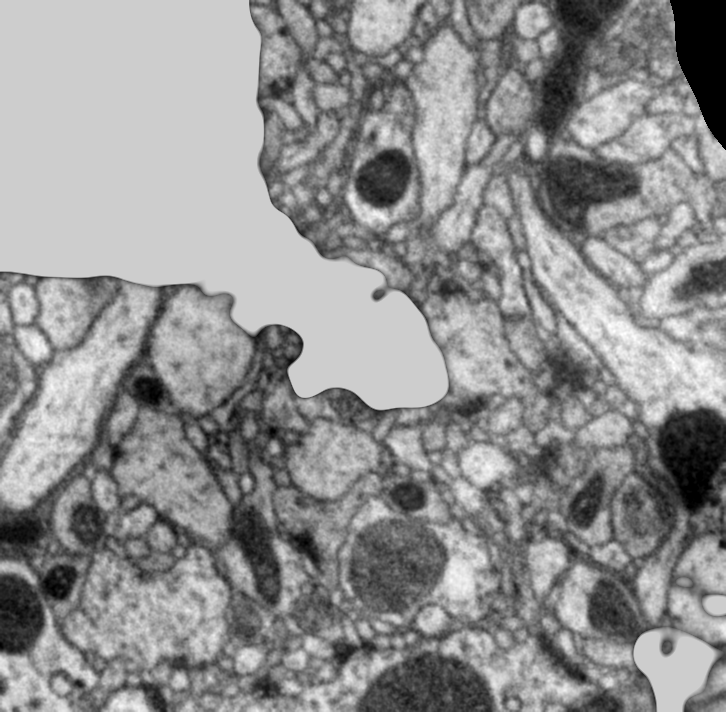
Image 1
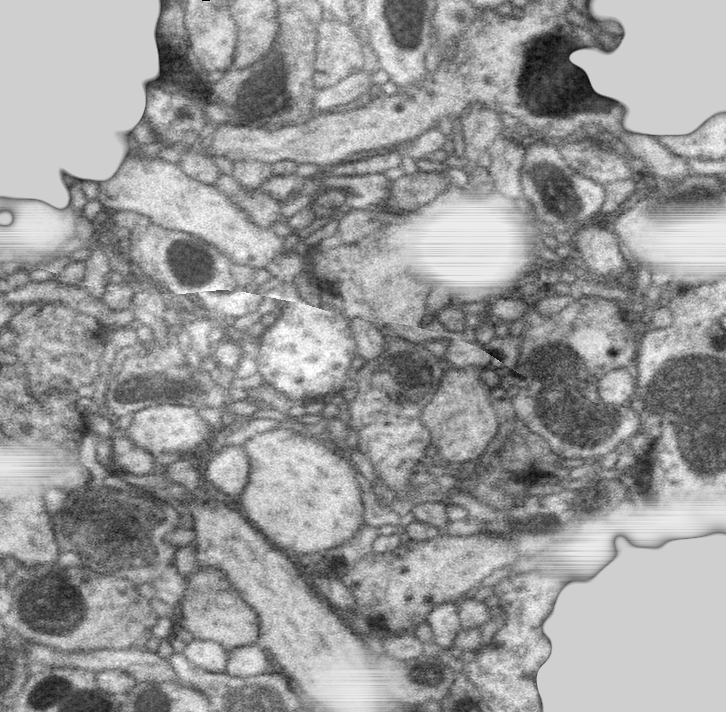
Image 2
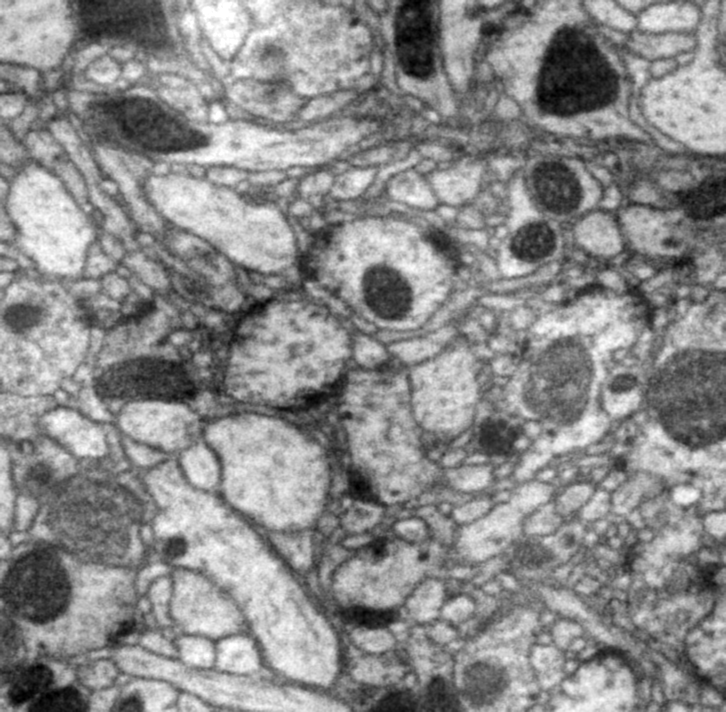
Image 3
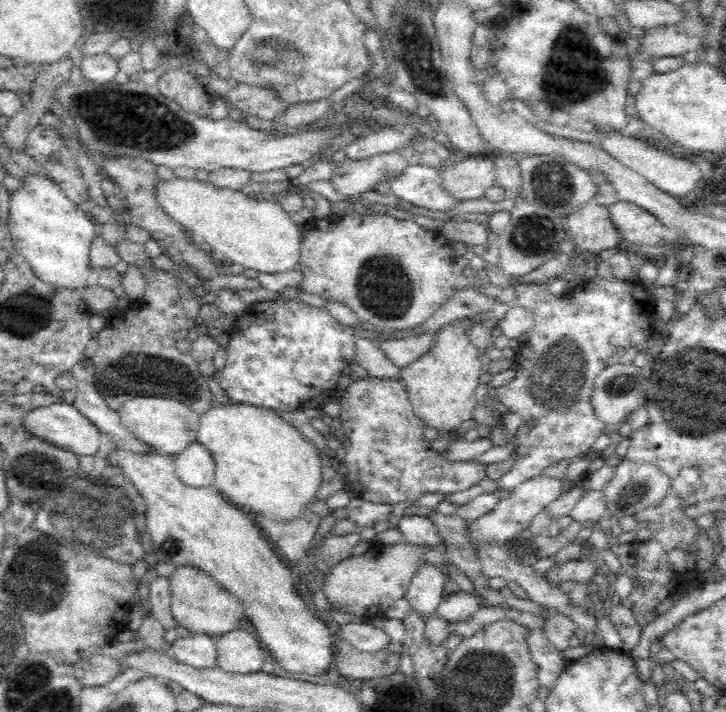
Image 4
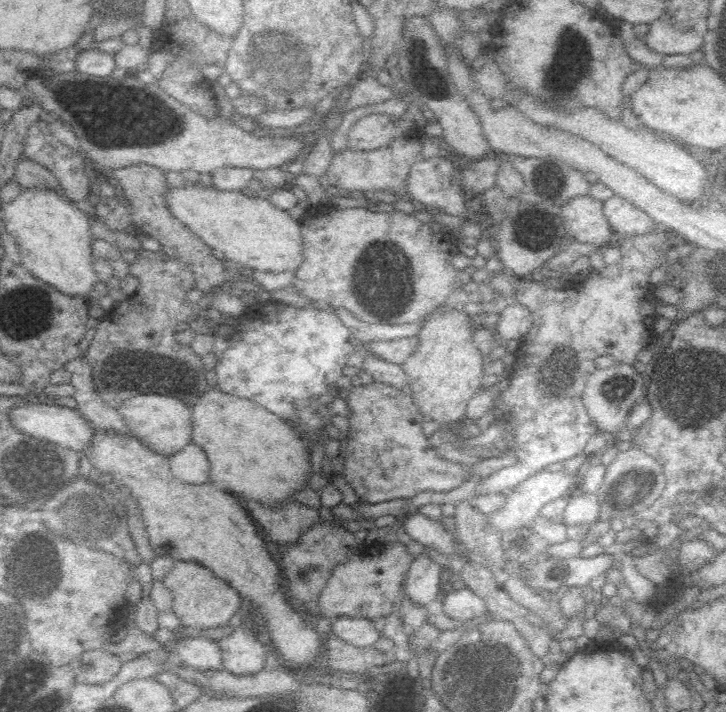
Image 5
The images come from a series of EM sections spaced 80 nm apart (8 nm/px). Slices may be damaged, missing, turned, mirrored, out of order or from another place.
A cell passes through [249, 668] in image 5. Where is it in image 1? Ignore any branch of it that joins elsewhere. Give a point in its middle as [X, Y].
[32, 343]

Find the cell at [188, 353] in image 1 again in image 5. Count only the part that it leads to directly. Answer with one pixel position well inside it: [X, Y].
[251, 451]

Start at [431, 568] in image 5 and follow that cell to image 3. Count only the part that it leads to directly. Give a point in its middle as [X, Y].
[423, 605]

